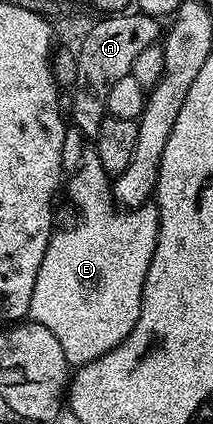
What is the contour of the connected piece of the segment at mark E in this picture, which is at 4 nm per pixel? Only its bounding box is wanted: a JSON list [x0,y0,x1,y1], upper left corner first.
[30,151,159,367]

